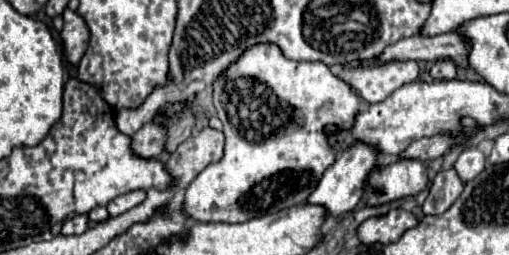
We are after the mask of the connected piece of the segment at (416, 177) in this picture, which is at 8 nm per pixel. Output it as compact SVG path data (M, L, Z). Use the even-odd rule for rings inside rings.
M396 160L384 170L370 174L364 200L368 206L386 204L406 196L416 196L428 186L426 166L420 160Z

